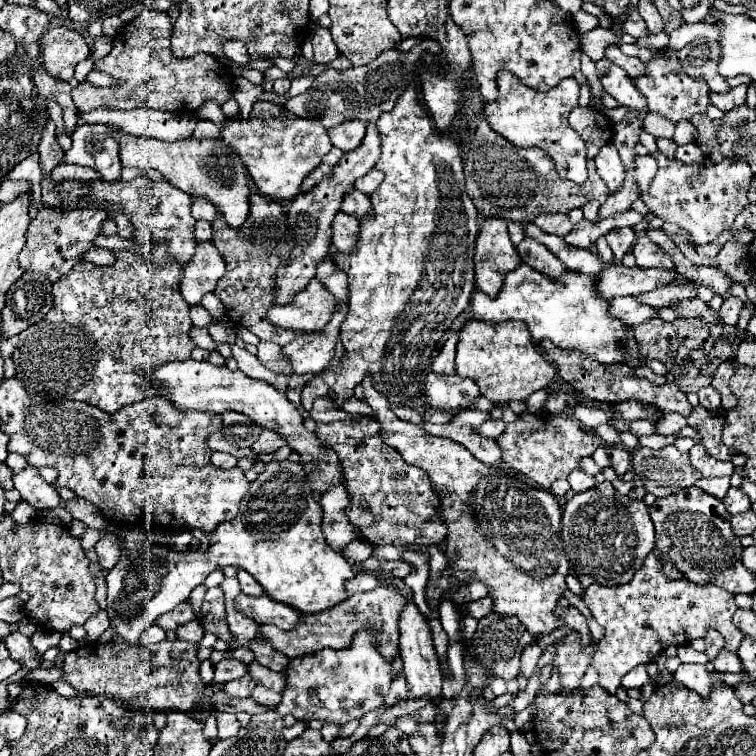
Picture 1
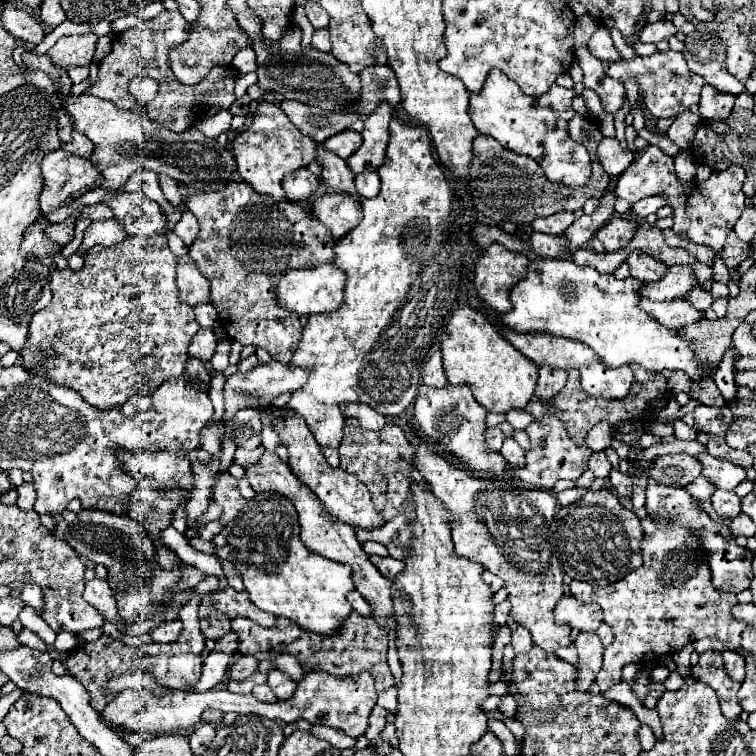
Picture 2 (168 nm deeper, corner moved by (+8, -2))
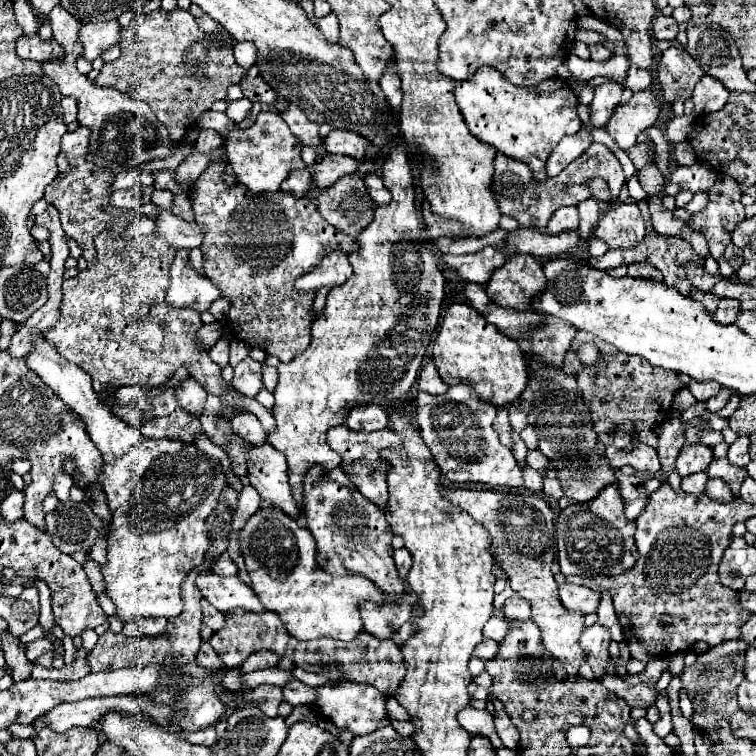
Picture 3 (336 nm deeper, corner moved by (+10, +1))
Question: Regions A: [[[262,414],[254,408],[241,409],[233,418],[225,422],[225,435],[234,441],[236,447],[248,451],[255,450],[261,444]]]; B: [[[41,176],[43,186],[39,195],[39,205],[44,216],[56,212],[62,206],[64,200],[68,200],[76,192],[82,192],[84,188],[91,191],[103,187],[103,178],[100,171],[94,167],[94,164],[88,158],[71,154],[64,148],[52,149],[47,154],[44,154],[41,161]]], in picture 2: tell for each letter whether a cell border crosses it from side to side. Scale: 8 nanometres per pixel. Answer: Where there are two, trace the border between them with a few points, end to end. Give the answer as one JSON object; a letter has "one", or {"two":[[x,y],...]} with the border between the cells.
{"A":"one","B":"one"}

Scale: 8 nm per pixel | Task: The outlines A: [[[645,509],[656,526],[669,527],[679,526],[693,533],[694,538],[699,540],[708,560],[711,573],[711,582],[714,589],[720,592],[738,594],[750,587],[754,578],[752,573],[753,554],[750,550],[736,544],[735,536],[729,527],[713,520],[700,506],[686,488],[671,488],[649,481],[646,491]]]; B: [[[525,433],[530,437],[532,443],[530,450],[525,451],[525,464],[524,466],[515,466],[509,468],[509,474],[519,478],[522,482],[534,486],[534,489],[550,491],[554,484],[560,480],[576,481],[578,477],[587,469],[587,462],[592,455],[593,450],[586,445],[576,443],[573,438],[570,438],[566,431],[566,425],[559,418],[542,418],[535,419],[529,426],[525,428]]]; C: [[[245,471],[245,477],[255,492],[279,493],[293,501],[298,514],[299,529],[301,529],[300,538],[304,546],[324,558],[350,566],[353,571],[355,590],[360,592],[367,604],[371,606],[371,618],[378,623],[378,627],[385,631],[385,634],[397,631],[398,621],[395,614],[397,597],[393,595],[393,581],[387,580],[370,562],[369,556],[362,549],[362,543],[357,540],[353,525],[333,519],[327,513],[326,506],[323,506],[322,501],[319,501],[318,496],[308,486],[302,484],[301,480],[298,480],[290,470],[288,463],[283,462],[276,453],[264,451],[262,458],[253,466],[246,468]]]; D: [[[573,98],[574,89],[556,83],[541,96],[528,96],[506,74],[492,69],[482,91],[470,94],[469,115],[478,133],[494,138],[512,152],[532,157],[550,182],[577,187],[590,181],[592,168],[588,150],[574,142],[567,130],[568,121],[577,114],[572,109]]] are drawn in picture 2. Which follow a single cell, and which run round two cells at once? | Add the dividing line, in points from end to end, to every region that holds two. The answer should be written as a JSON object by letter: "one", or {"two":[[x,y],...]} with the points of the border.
{"A":"one","B":"one","C":"one","D":"one"}

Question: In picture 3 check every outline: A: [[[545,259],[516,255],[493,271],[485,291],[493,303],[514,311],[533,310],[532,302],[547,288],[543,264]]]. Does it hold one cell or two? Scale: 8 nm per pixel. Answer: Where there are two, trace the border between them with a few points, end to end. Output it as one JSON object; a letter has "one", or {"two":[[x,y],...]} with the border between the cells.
{"A":"one"}

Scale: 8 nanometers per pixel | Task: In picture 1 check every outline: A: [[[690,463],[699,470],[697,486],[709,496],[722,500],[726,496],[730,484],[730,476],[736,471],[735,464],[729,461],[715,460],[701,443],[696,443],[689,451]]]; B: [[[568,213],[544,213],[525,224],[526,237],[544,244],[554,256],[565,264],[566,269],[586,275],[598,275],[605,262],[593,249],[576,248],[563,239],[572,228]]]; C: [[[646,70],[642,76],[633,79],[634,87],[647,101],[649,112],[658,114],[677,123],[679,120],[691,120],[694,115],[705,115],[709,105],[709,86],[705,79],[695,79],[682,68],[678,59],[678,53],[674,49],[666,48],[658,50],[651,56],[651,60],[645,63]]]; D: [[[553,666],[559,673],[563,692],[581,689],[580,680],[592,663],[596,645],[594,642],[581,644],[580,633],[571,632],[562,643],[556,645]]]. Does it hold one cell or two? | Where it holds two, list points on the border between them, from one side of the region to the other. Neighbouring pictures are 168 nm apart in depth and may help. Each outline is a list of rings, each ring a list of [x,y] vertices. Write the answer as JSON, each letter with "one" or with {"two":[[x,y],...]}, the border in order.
{"A":{"two":[[700,476],[726,475],[729,477]]},"B":{"two":[[532,223],[547,233],[558,235],[562,238]]},"C":"one","D":"one"}

